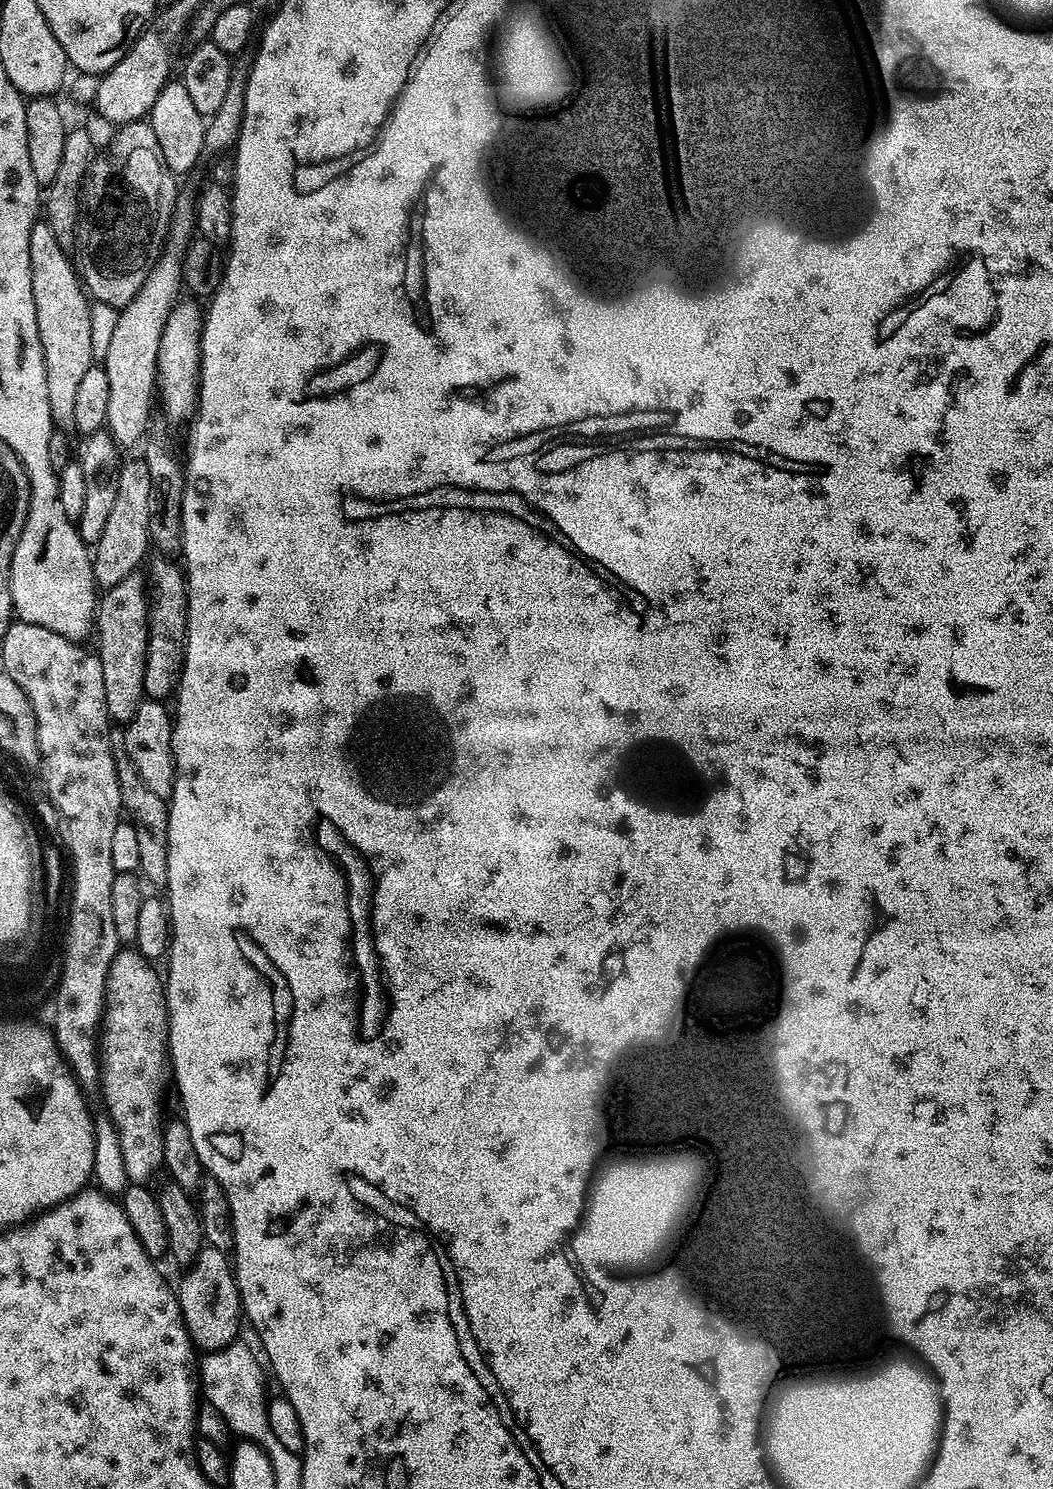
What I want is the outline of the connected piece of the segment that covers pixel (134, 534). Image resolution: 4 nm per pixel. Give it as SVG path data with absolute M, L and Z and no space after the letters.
M142 456L130 460L125 459L117 472L118 493L114 502L113 513L106 522L106 529L102 532L94 548L92 570L96 582L103 589L112 588L123 578L133 575L135 568L150 550L149 538L150 522L150 470Z

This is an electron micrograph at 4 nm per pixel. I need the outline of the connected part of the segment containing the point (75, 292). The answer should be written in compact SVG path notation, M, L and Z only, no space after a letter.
M37 222L30 230L30 290L34 294L34 314L38 318L38 338L44 355L46 394L50 398L52 423L72 426L78 385L86 370L94 366L90 350L90 300L51 227L55 228L51 223Z

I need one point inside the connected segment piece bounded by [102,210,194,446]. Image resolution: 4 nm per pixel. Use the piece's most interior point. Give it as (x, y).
(130, 362)

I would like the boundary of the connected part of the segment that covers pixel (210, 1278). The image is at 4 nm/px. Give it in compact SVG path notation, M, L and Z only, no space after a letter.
M204 1246L195 1262L183 1274L184 1281L178 1284L178 1295L184 1325L193 1345L199 1351L201 1348L201 1353L207 1354L237 1343L240 1320L242 1324L242 1305L229 1253L222 1248Z

